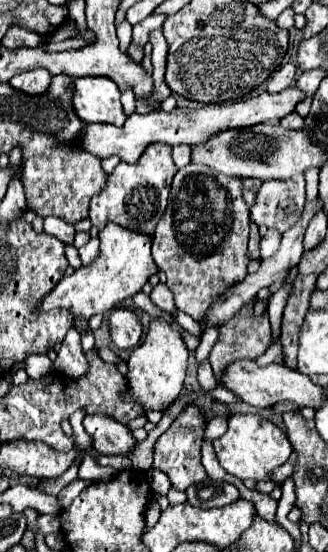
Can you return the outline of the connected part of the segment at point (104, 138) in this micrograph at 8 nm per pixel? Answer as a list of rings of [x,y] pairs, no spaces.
[[[290,86],[278,94],[260,94],[250,100],[238,100],[238,102],[224,102],[224,104],[208,104],[200,106],[196,110],[190,108],[174,108],[172,112],[164,110],[154,110],[148,114],[138,114],[134,112],[132,116],[126,118],[126,122],[118,126],[104,126],[104,124],[88,124],[80,130],[76,138],[76,146],[98,156],[100,160],[118,156],[122,162],[136,162],[140,154],[146,150],[148,144],[152,142],[164,142],[170,146],[176,144],[194,144],[194,142],[206,142],[212,134],[218,134],[220,130],[230,130],[230,128],[244,128],[260,122],[272,122],[272,120],[282,120],[284,116],[292,114],[296,104],[304,100],[304,92],[296,86]]]

